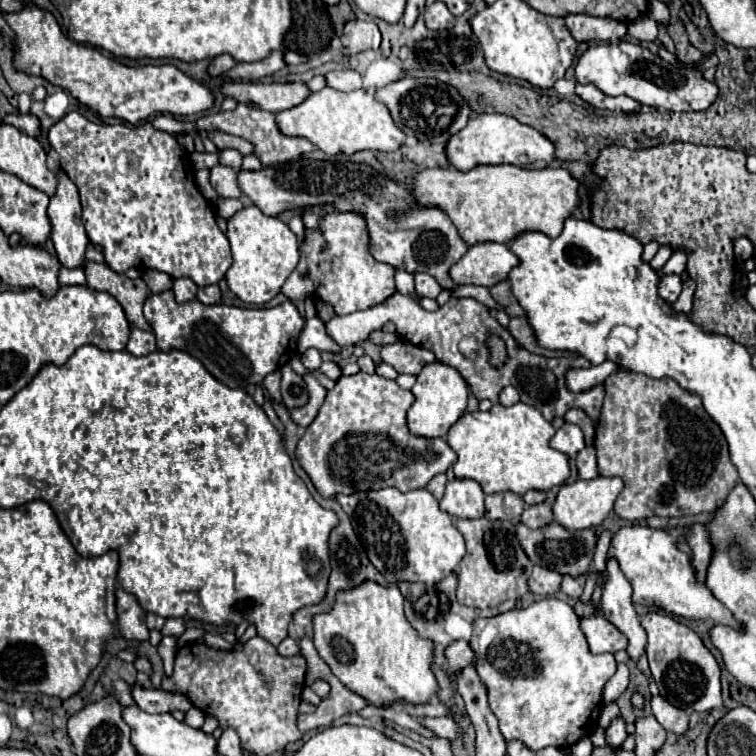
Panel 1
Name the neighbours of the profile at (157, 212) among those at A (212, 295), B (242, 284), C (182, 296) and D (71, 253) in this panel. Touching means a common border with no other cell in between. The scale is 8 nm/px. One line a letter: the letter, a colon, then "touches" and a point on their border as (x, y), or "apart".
A: touches (208, 285)
B: touches (230, 253)
C: touches (189, 278)
D: touches (79, 202)

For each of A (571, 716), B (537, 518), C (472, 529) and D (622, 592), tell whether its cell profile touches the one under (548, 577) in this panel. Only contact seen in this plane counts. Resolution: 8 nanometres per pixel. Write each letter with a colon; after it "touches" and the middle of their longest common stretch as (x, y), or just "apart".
A: touches (548, 596)
B: apart
C: touches (528, 580)
D: apart

